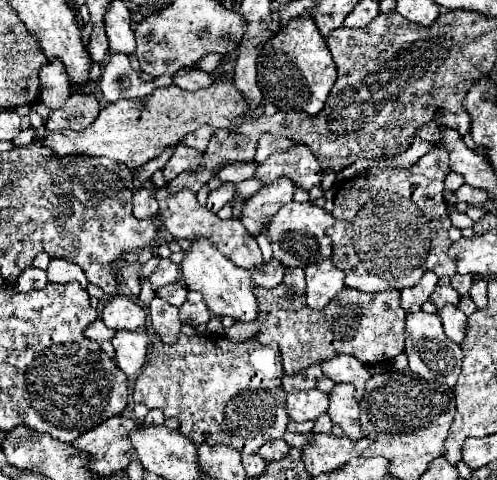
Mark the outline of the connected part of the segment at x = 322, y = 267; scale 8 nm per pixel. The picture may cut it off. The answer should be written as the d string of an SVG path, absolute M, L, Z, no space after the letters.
M331 260L311 264L305 270L307 306L311 310L323 310L331 302L331 298L345 286L343 278L343 272Z

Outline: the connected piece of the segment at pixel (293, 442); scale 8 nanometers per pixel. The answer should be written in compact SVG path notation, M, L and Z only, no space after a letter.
M285 432L283 434L283 440L287 442L289 448L301 448L303 444L307 444L307 440L311 438L313 434L295 434L295 432Z

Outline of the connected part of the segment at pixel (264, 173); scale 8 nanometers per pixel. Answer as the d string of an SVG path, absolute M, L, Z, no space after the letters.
M295 144L295 148L287 152L271 154L263 164L259 164L255 172L255 178L261 184L271 184L281 176L287 176L289 180L293 180L297 188L311 190L313 186L321 184L323 170L319 168L317 158L307 146Z

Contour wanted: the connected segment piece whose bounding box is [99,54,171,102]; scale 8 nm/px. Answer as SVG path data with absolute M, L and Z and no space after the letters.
M111 54L99 78L99 88L107 102L123 98L143 98L151 94L157 86L169 86L169 84L171 84L169 76L161 76L155 82L141 80L137 72L131 68L129 58L125 54Z

